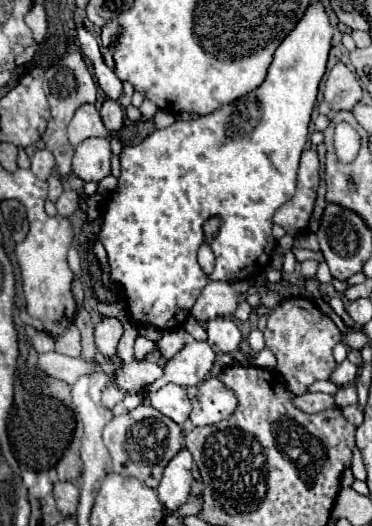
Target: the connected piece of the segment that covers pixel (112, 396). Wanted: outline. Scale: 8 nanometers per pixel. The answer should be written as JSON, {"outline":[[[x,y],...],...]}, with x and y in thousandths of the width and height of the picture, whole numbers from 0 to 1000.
{"outline":[[[296,728],[296,732],[285,732],[280,743],[274,743],[274,766],[280,766],[290,778],[301,778],[317,762],[333,759],[333,751],[339,751],[339,747],[333,747],[323,736],[312,736],[306,728]]]}

